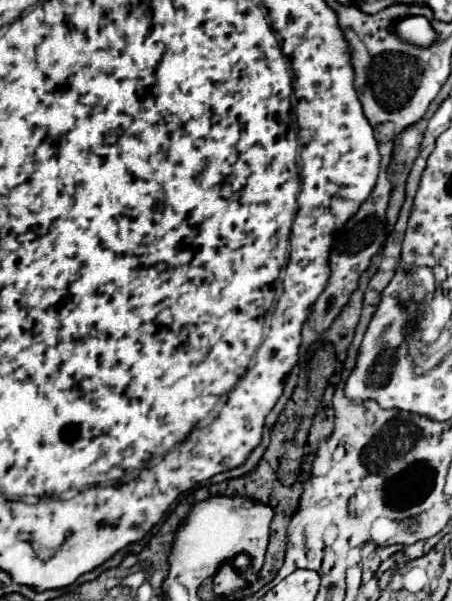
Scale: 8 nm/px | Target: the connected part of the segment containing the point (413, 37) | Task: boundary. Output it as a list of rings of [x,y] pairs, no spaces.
[[[408,17],[408,19],[402,19],[394,27],[394,31],[402,39],[406,39],[406,41],[418,45],[418,47],[428,47],[430,43],[434,43],[434,35],[436,35],[434,29],[432,29],[432,25],[424,17]]]

